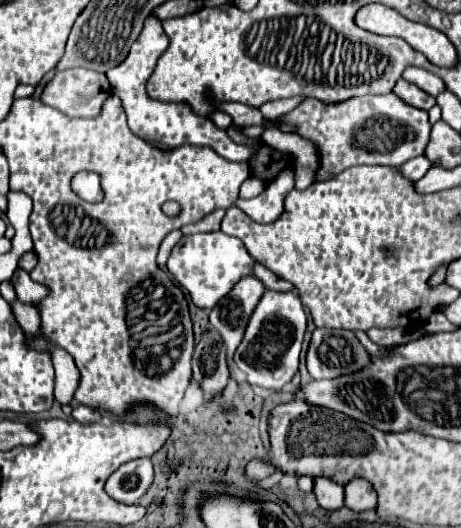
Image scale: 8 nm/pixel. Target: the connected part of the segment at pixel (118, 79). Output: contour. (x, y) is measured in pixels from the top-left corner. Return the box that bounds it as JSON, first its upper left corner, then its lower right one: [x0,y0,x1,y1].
[107,16,253,162]

